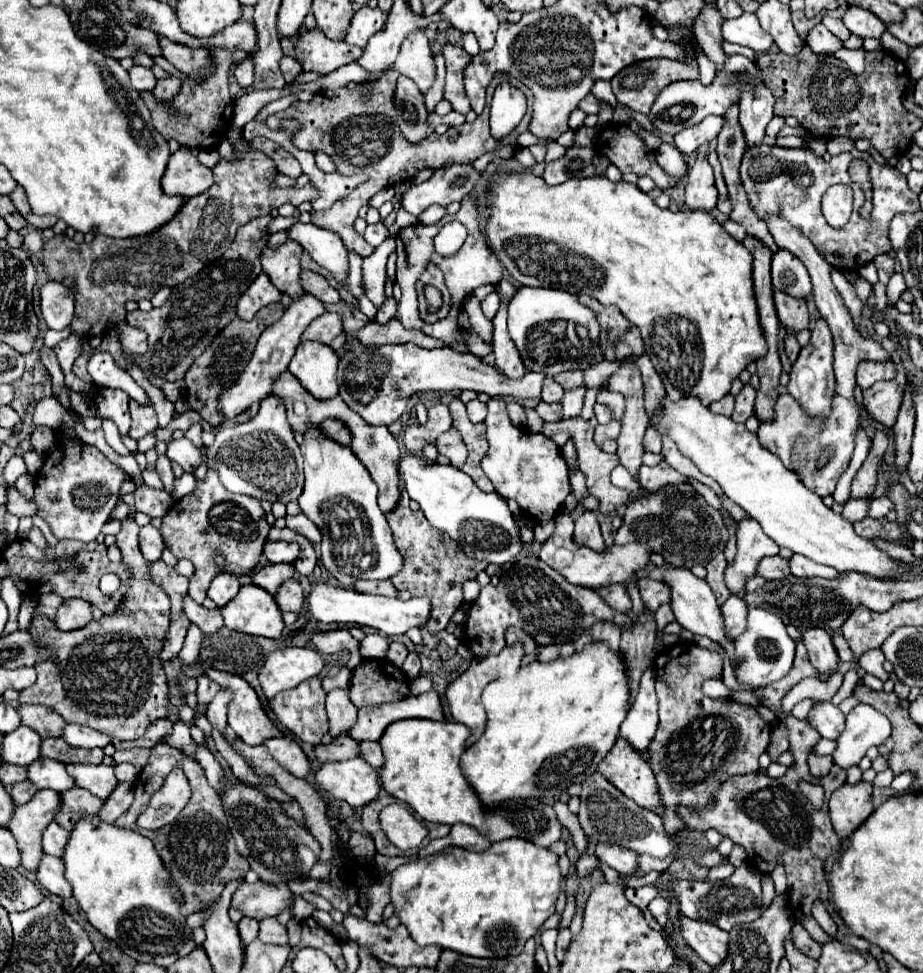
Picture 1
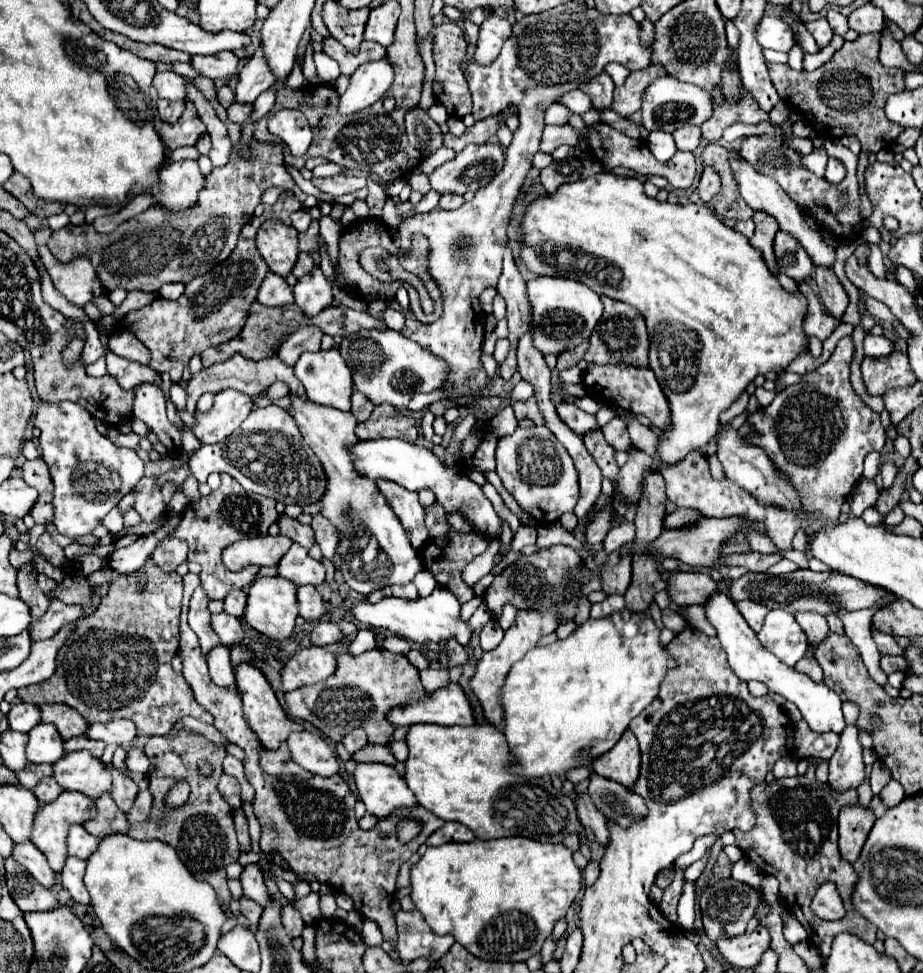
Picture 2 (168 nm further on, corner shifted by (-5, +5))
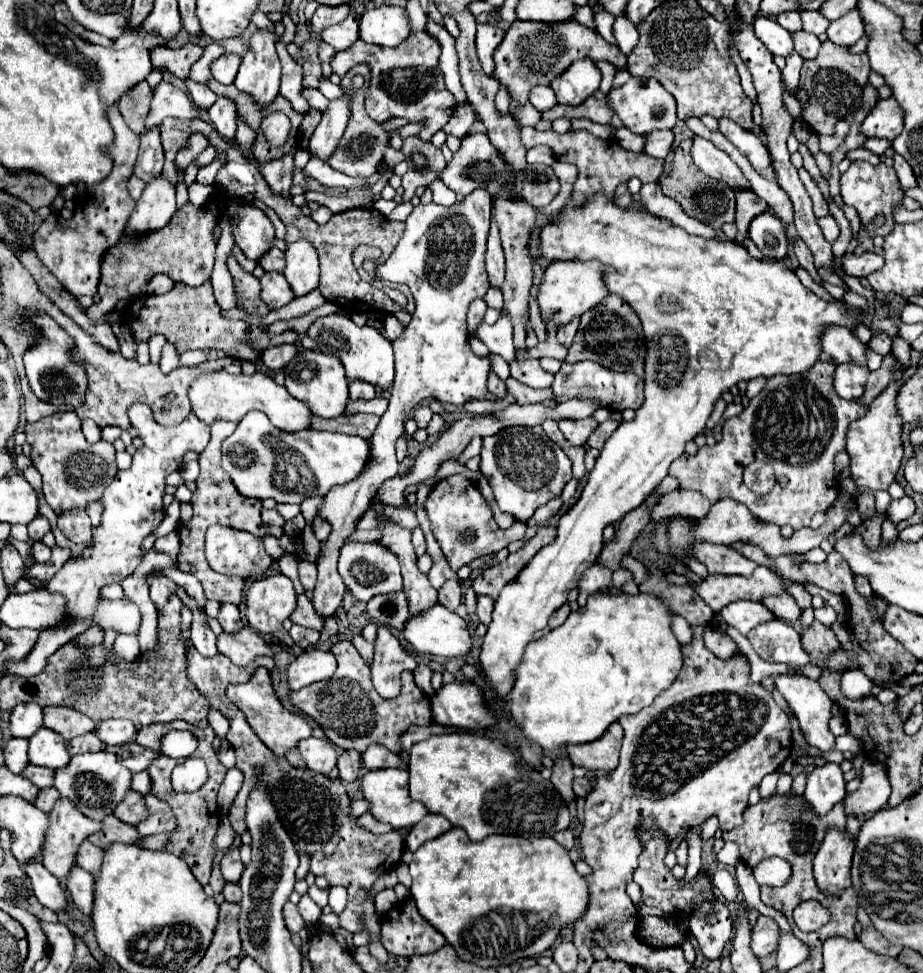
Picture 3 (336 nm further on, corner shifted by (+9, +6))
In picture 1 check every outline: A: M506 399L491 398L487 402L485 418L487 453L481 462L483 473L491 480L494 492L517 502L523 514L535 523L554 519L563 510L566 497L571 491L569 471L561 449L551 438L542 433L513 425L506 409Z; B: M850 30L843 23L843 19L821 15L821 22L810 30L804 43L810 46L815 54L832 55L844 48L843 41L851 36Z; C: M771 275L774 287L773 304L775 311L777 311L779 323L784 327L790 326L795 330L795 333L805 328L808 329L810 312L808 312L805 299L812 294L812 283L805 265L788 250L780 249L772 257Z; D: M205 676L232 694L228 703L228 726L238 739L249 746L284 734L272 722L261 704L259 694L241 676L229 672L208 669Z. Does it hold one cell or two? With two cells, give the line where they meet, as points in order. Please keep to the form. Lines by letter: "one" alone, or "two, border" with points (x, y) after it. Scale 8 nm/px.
A: one
B: two, border (821, 21), (827, 29), (842, 41)
C: two, border (774, 289), (779, 289), (792, 297), (802, 297), (804, 299)
D: one

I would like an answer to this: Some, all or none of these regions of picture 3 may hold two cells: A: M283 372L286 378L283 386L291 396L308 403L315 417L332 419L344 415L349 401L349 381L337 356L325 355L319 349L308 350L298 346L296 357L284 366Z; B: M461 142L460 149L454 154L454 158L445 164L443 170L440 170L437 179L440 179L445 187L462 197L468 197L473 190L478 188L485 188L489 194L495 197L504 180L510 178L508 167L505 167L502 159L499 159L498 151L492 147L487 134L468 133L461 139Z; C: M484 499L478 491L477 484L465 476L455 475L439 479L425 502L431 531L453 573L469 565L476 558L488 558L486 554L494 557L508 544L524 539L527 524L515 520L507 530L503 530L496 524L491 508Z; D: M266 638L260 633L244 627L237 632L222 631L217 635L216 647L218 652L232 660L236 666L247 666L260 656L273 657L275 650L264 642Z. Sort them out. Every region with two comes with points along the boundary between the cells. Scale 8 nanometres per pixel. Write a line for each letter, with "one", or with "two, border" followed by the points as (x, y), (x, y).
A: one
B: one
C: one
D: one

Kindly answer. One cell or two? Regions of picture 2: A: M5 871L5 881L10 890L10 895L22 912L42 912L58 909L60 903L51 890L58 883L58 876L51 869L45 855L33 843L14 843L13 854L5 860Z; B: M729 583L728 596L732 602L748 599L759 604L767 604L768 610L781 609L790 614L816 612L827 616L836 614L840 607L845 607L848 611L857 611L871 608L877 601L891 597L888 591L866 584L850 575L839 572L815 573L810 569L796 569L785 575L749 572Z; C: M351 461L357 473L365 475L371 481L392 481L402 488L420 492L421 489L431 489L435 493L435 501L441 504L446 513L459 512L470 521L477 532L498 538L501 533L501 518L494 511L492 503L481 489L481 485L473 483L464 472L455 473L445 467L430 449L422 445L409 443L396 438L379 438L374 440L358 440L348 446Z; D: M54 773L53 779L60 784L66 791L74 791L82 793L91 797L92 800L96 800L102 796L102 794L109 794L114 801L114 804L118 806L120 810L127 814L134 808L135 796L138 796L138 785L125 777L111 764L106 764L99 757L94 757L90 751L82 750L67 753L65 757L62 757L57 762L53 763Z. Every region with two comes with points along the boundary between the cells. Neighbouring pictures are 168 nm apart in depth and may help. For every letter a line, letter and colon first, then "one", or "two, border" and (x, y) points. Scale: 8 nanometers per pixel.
A: two, border (12, 855), (40, 884), (50, 890)
B: one
C: one
D: two, border (109, 765), (108, 770), (112, 778), (109, 794)

